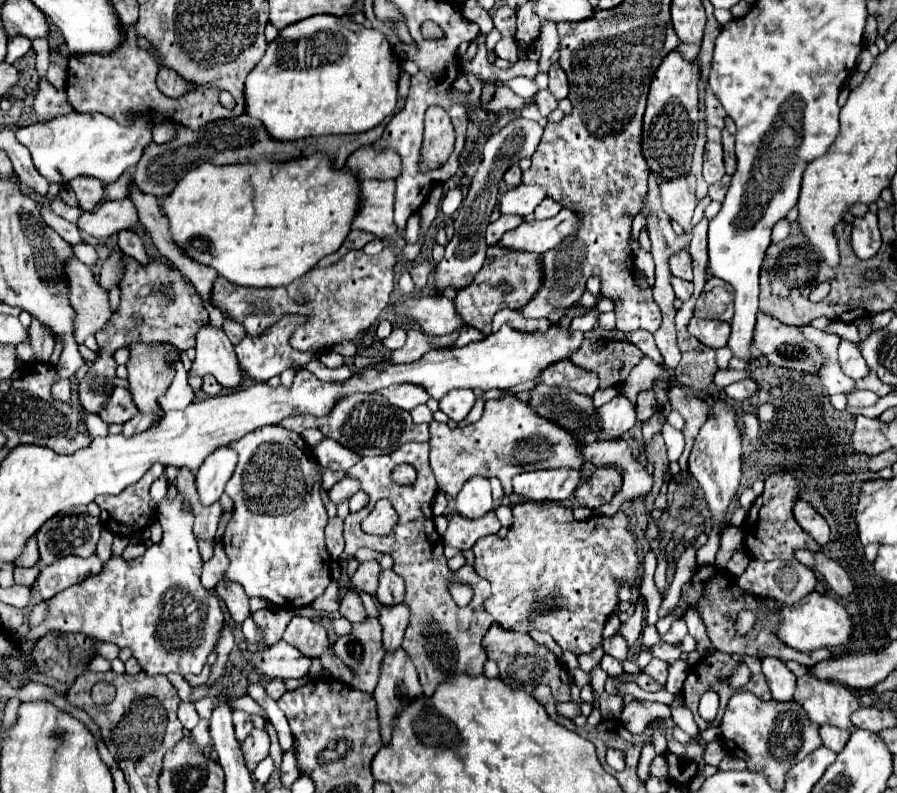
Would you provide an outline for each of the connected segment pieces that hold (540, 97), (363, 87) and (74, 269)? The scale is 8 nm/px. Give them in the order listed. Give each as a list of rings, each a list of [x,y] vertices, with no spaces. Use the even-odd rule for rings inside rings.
[[[549,89],[539,91],[539,93],[535,95],[535,99],[537,99],[537,107],[539,107],[541,115],[545,115],[545,117],[547,117],[553,109],[557,109],[557,99],[551,95]]]
[[[313,15],[285,27],[279,37],[269,43],[259,67],[249,73],[245,83],[247,115],[261,119],[271,137],[279,141],[295,141],[315,135],[363,133],[383,123],[395,111],[397,81],[399,61],[381,31],[357,25],[347,17]]]
[[[69,257],[65,263],[65,277],[69,283],[69,299],[71,299],[71,307],[75,311],[75,341],[83,343],[89,335],[95,335],[113,315],[111,307],[109,307],[109,297],[107,293],[101,289],[101,285],[97,283],[95,275],[91,273],[91,269],[81,263],[75,257]]]

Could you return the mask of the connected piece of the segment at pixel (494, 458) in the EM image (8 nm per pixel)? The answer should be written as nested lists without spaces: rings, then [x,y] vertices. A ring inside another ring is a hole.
[[[513,395],[489,399],[481,419],[465,427],[449,429],[447,423],[431,421],[429,445],[431,469],[435,473],[437,485],[449,497],[455,497],[463,483],[473,475],[497,477],[503,483],[505,495],[510,496],[513,493],[512,479],[515,473],[555,467],[583,467],[577,439],[555,423],[541,419],[529,407],[529,403],[523,403]]]

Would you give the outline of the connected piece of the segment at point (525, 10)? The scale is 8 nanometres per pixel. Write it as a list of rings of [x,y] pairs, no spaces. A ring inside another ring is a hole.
[[[527,1],[523,7],[517,9],[517,41],[525,43],[525,45],[531,45],[537,37],[539,37],[539,27],[541,27],[541,19],[535,15],[535,9],[533,9],[535,3]]]

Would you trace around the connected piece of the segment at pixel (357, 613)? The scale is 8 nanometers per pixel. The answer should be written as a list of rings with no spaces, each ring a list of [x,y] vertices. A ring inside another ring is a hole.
[[[347,591],[347,593],[345,593],[345,597],[343,597],[343,601],[341,601],[339,613],[341,613],[347,621],[351,621],[351,623],[361,623],[363,619],[367,619],[367,613],[365,613],[365,607],[363,607],[359,595],[353,593],[353,591]]]

